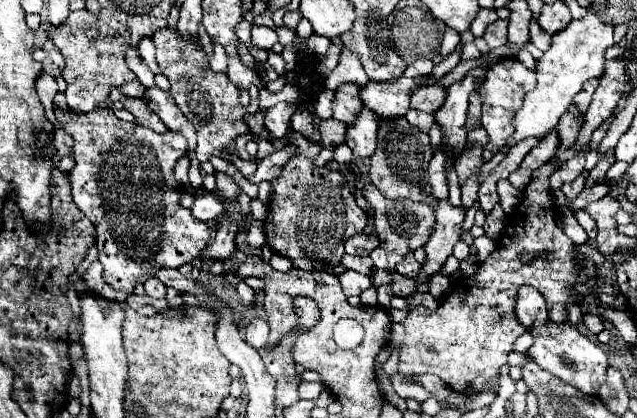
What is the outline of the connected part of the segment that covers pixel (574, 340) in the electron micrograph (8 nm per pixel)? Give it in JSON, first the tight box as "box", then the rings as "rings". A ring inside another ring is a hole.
{"box":[515,285,609,395],"rings":[[[529,285],[517,293],[515,317],[525,327],[525,333],[533,335],[533,345],[527,349],[527,353],[541,369],[549,371],[551,375],[563,379],[565,383],[577,387],[579,391],[583,391],[587,395],[599,395],[599,387],[605,381],[609,363],[607,363],[603,349],[597,343],[593,343],[589,337],[579,333],[569,321],[551,323],[543,295],[535,287],[529,287]]]}

